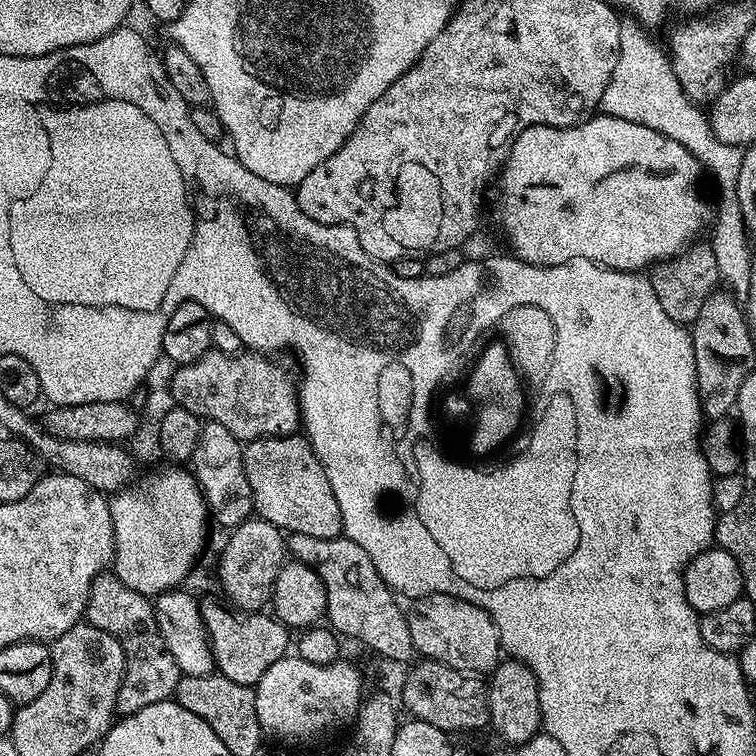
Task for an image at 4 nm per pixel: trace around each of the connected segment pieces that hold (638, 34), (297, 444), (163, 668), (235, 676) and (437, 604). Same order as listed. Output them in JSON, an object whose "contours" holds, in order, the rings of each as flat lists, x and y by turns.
{"contours":[[[631,16,621,19,619,24,618,59,610,81,606,84,605,93,600,103,601,111,628,122,647,126,660,134,666,134,676,142,682,142,690,150,703,171,716,182,720,188,718,212,710,230,712,237,708,243,714,250,715,262,721,283,729,290,738,302,748,299,750,274,754,270,748,239,750,234,745,226,744,214,737,201,736,186,739,167,742,166,744,151,739,145,722,143,713,134,705,111,685,94,677,75,674,74,672,61,665,49,650,38,651,33]],[[293,434,290,436,263,436,261,440,249,440,244,444,244,469,246,470,246,479,250,482,250,494,252,495,252,507,255,515,261,520,270,522,278,526,285,533,291,534,311,534,314,538,334,538,341,535,344,530,342,522,342,510,338,510,338,498,334,498,334,490,330,490,330,478,326,478,326,470,322,462,314,454,312,445,308,443,303,435]],[[101,574,88,595,86,620,98,630,106,630,124,651,124,677,116,699,116,711,121,717,146,710,146,706,154,706,154,702,167,700,175,693,182,673,162,642,156,609,149,597,130,590,115,574]],[[217,596,203,597,200,600,200,613,216,663,215,671,230,678,230,682,255,686,262,678,262,674,266,674,266,670,274,666,274,662,289,655,289,629,285,628,275,615,264,616,263,611,246,612,233,606,227,599]],[[437,592,413,599,411,604,412,609,409,607,406,612,410,638,413,649,421,657,437,660,454,670,477,674,491,673,500,663,500,632,486,610,465,600,459,600,457,596]]]}

